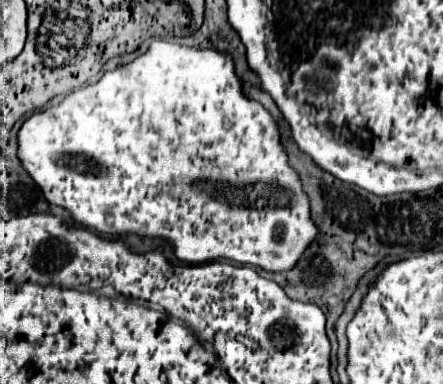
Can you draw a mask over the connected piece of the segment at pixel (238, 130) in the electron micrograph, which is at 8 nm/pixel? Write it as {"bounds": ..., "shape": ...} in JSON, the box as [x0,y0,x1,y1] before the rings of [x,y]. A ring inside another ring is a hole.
{"bounds":[18,39,320,273],"shape":[[[162,39],[154,41],[144,55],[136,57],[130,63],[119,64],[112,71],[106,71],[94,85],[82,87],[82,91],[72,91],[58,105],[46,107],[26,117],[18,131],[18,159],[20,165],[42,189],[46,201],[64,207],[76,223],[96,229],[98,233],[140,235],[142,239],[166,241],[172,247],[176,259],[184,263],[208,263],[216,259],[230,259],[244,265],[256,265],[264,271],[280,273],[294,269],[296,263],[302,259],[304,251],[308,249],[308,243],[314,243],[320,235],[320,229],[316,229],[316,223],[312,223],[310,217],[308,193],[300,183],[300,175],[296,175],[296,171],[290,167],[288,153],[280,143],[280,127],[276,127],[276,121],[262,103],[246,99],[240,77],[234,71],[232,57],[212,47],[196,49],[186,45],[174,45]]]}

